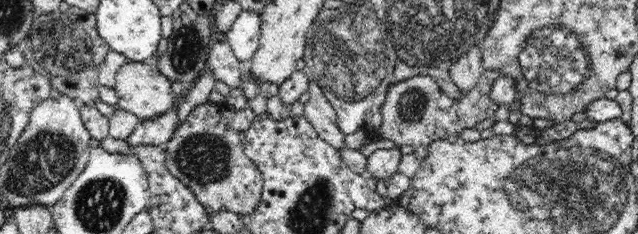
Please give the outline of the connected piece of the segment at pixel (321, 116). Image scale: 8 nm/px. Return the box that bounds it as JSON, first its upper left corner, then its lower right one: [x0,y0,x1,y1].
[304,81,345,150]

